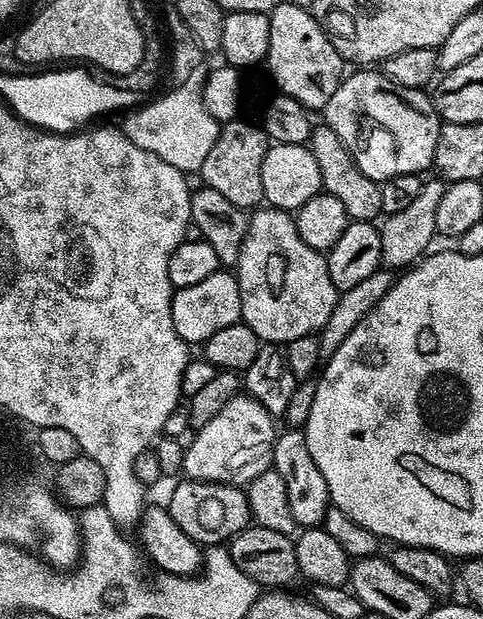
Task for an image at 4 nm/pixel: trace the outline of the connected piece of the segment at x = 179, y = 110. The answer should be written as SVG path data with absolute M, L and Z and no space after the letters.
M189 79L177 84L172 87L176 89L162 94L157 101L133 108L122 124L122 132L128 136L130 143L152 150L158 159L170 159L175 169L185 175L199 171L206 155L210 155L210 147L214 147L214 139L218 139L220 134L220 125L204 106L204 90L194 82Z

